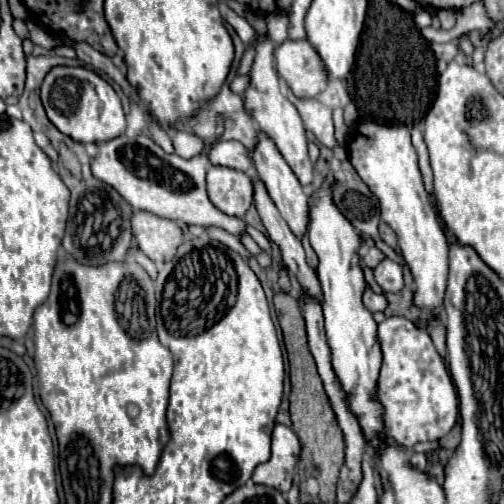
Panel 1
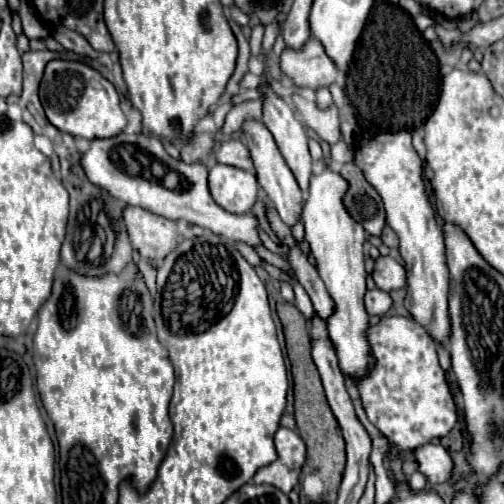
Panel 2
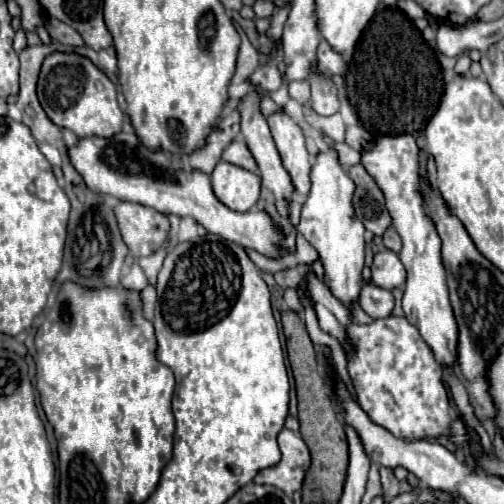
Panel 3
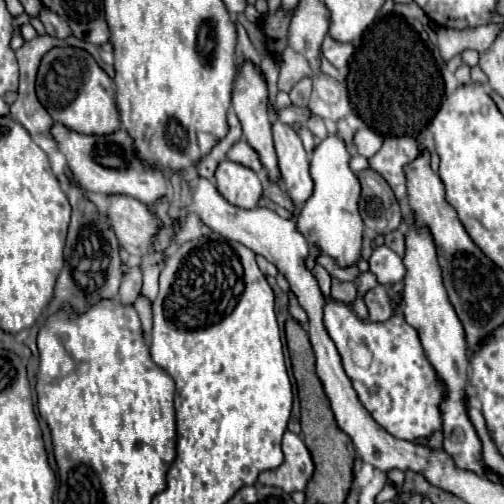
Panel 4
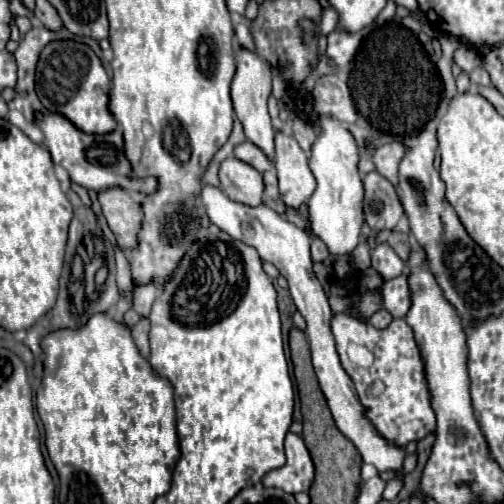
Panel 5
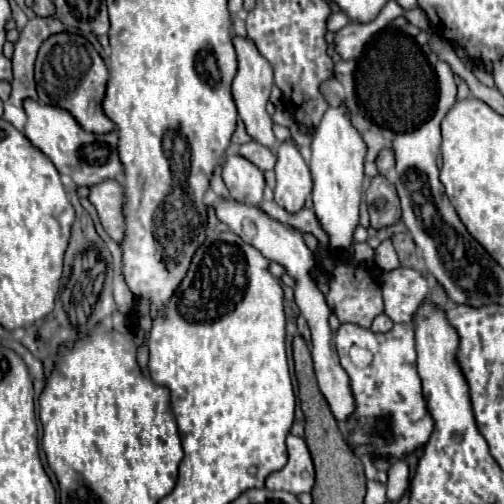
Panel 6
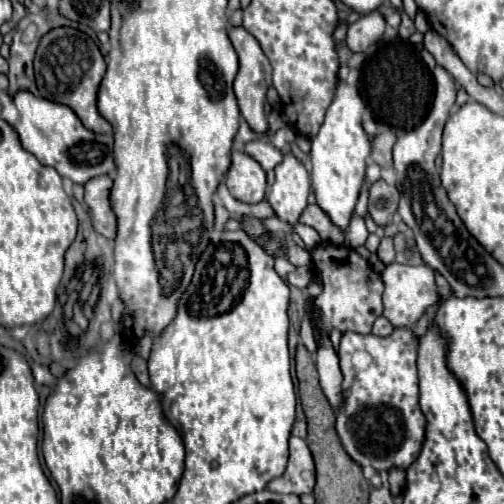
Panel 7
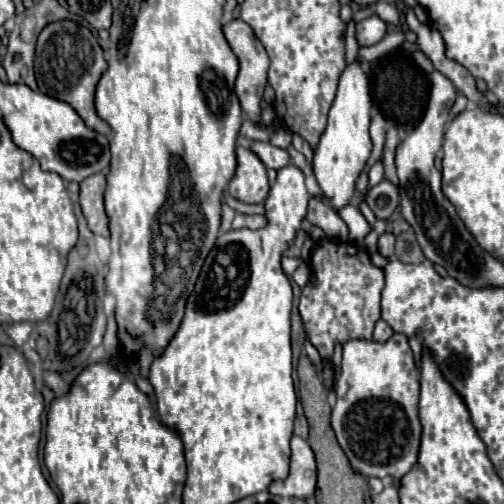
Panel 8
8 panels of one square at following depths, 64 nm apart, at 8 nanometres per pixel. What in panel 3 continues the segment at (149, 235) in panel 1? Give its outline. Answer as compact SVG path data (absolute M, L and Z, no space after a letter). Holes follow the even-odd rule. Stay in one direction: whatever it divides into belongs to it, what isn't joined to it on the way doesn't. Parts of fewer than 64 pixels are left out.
M120 200L114 206L114 216L124 244L136 258L150 256L158 250L170 230L170 222L164 214L136 202Z

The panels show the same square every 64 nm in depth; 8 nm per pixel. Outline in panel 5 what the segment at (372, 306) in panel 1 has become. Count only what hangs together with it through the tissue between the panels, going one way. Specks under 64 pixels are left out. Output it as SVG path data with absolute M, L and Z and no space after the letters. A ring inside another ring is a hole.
M378 310L372 318L370 318L370 324L374 326L374 328L380 328L380 330L384 330L384 328L388 328L388 324L392 322L392 316L390 316L390 312L388 310Z

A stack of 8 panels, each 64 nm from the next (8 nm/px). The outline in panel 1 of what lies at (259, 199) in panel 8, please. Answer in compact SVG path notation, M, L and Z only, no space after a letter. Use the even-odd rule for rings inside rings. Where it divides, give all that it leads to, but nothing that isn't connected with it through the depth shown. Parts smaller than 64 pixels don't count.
M212 166L206 174L206 184L212 204L228 216L242 218L252 204L254 188L252 178L246 172Z

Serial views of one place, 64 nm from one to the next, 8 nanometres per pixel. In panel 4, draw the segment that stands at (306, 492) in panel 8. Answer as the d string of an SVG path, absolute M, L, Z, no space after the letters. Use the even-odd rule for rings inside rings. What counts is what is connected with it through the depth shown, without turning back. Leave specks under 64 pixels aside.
M286 430L282 438L282 452L284 452L282 466L262 472L258 476L258 482L262 486L282 488L288 494L304 490L314 474L314 464L312 464L308 448L304 446L298 434Z

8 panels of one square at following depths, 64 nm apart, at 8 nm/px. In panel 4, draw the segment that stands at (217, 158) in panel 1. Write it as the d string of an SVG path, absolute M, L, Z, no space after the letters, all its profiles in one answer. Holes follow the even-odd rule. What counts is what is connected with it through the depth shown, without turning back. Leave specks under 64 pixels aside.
M240 140L238 144L234 144L234 146L230 148L228 160L238 162L238 164L242 164L242 166L248 166L248 168L252 168L252 170L258 172L258 174L264 172L264 166L262 166L256 150L254 150L246 140Z

